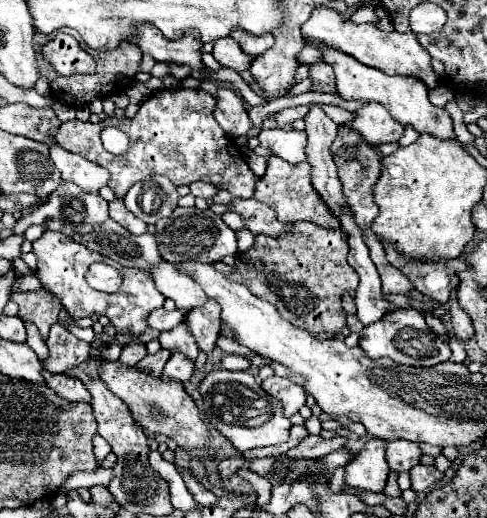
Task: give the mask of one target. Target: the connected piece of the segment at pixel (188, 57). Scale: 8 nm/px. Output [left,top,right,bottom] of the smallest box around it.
[135,24,205,70]

